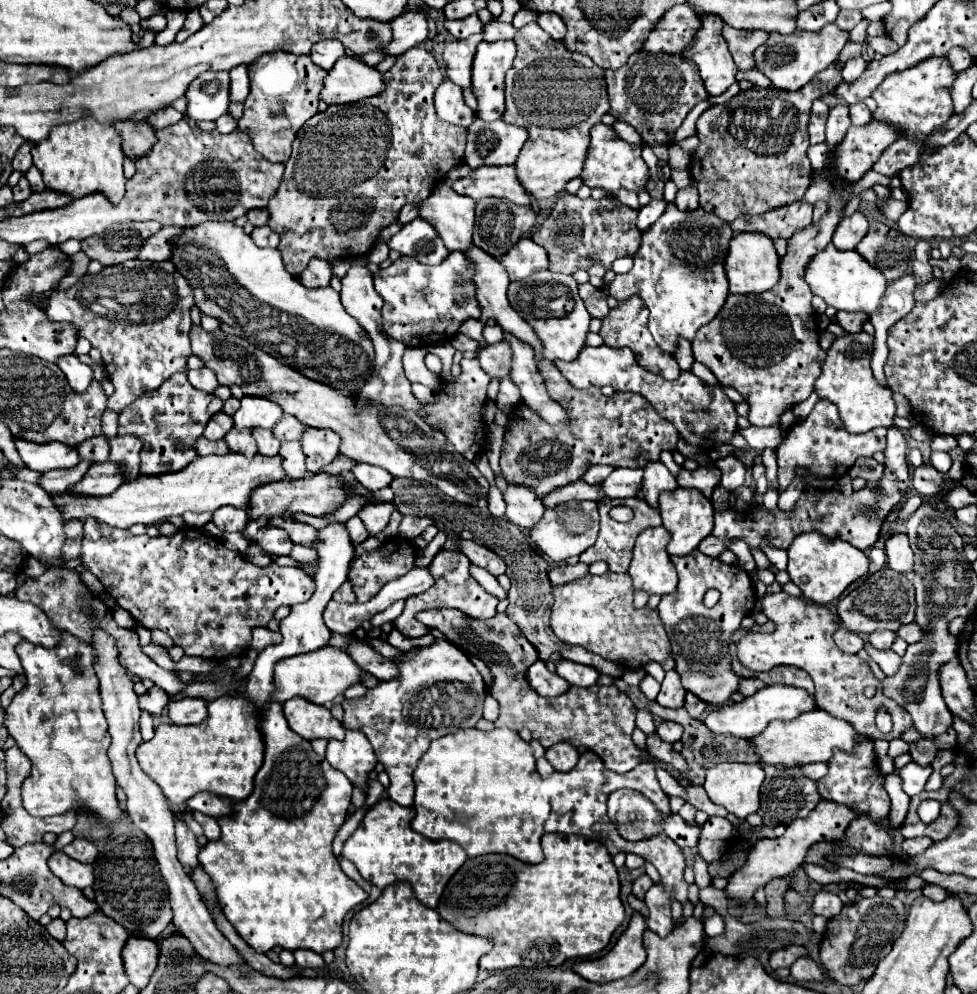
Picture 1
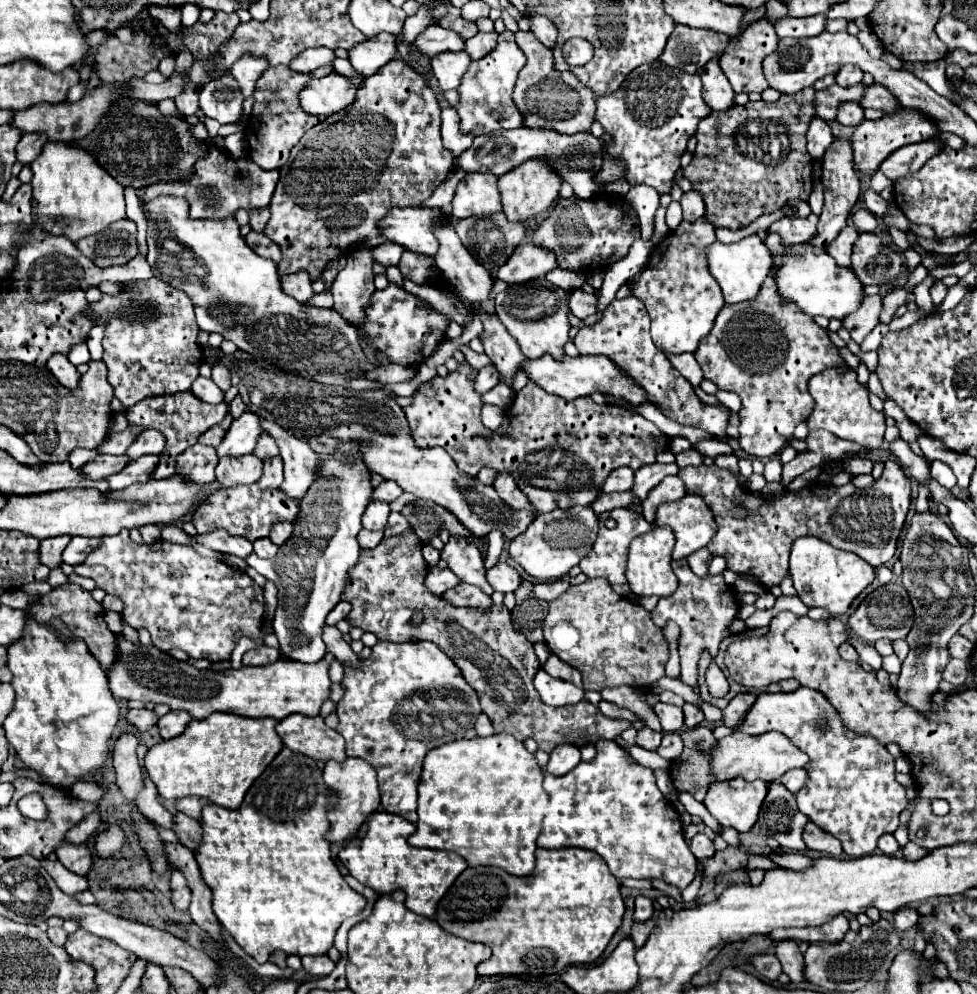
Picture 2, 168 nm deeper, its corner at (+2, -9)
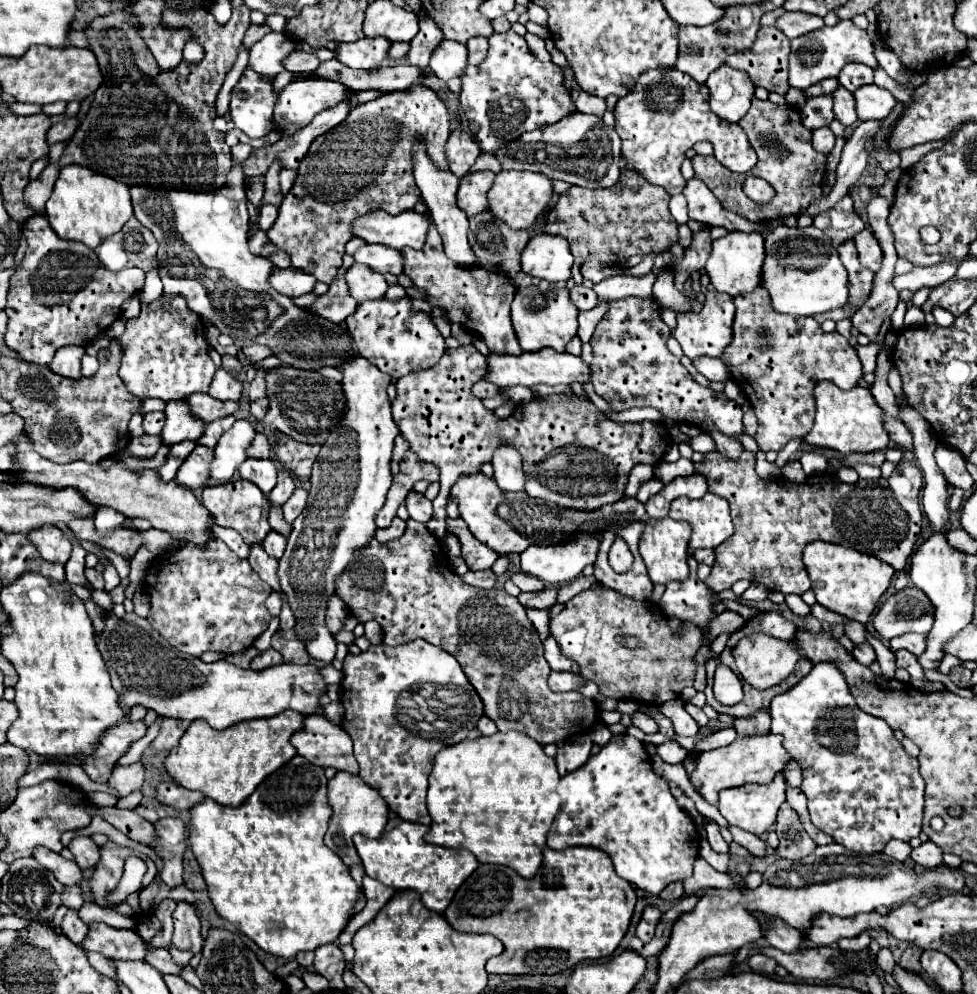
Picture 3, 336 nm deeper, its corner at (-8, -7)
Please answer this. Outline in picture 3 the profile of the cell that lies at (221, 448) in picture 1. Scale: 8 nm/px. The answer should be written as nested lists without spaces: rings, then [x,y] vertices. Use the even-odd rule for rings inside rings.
[[[196,445],[194,451],[188,455],[188,459],[184,459],[184,463],[180,465],[174,481],[188,489],[202,489],[210,479],[208,469],[210,469],[212,459],[214,459],[212,449],[204,445]]]

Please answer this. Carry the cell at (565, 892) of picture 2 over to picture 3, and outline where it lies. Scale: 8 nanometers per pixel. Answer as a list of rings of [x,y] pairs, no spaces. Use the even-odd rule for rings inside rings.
[[[574,847],[564,851],[546,849],[544,861],[532,879],[520,877],[514,869],[502,865],[480,865],[456,891],[452,903],[444,911],[446,921],[462,933],[490,933],[504,943],[504,953],[486,963],[488,974],[556,975],[586,959],[602,959],[620,945],[636,905],[632,885],[618,877],[612,859],[592,847]]]

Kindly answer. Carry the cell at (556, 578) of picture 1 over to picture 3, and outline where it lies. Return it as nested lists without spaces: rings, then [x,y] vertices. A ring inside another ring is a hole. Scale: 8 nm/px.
[[[550,585],[550,587],[544,587],[542,591],[536,591],[536,593],[520,593],[518,595],[518,601],[524,605],[524,607],[534,607],[534,609],[548,609],[556,603],[558,599],[558,587]]]

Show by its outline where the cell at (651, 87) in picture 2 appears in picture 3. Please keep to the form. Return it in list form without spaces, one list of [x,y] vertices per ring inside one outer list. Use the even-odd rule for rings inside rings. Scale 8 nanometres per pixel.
[[[674,67],[644,71],[630,93],[618,99],[614,117],[616,133],[622,139],[626,169],[636,171],[650,185],[664,187],[668,195],[680,195],[684,191],[686,179],[680,173],[680,165],[686,159],[686,151],[696,141],[712,141],[716,159],[730,171],[746,173],[756,165],[756,153],[744,131],[740,131],[736,123],[728,123],[710,111],[708,87]]]

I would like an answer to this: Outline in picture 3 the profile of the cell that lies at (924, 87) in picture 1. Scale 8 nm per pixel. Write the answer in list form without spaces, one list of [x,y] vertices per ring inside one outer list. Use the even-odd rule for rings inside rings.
[[[864,85],[856,89],[854,99],[856,99],[856,111],[860,121],[884,119],[896,105],[894,95],[888,89],[880,89],[876,85]]]

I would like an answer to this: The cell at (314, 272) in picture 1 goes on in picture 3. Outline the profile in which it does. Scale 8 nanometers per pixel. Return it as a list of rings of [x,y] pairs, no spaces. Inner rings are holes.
[[[288,267],[288,269],[276,269],[272,273],[270,285],[282,295],[300,297],[314,289],[316,279],[314,279],[314,275],[308,275],[306,271],[296,271],[296,269]]]

